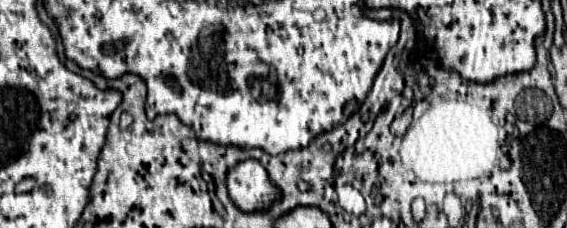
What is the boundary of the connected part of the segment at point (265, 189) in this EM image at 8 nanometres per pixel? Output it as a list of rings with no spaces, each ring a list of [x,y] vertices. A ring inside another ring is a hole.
[[[254,158],[242,160],[234,168],[230,168],[226,184],[230,198],[236,206],[240,206],[242,212],[268,208],[270,202],[278,198],[276,186],[268,180],[268,172]]]

